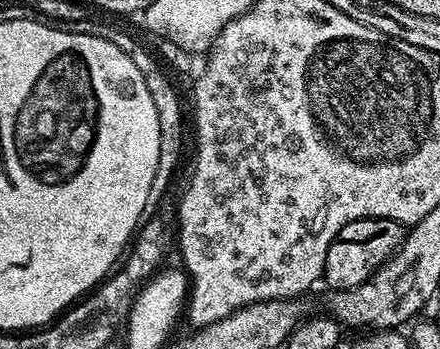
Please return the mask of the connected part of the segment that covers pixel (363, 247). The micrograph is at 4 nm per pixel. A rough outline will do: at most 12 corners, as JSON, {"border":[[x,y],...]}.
{"border":[[390,219],[343,225],[327,249],[323,283],[363,285],[401,248]]}

